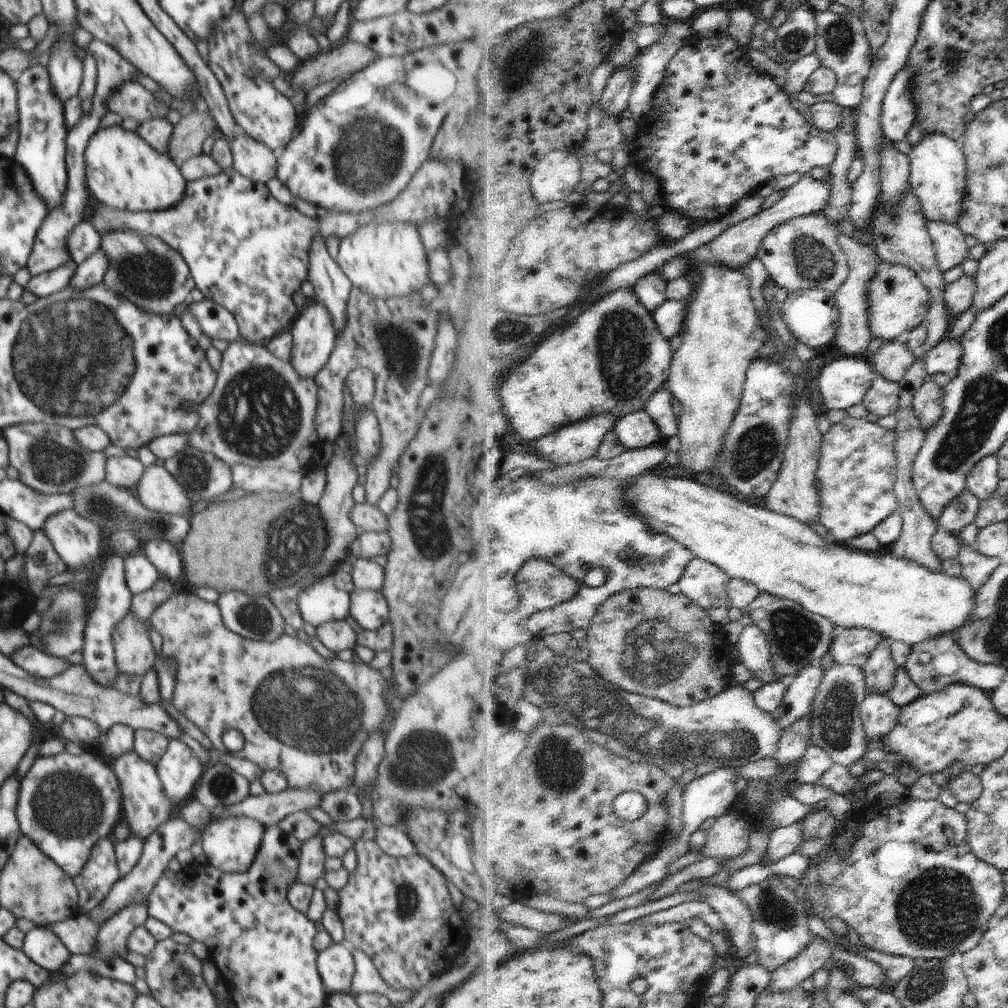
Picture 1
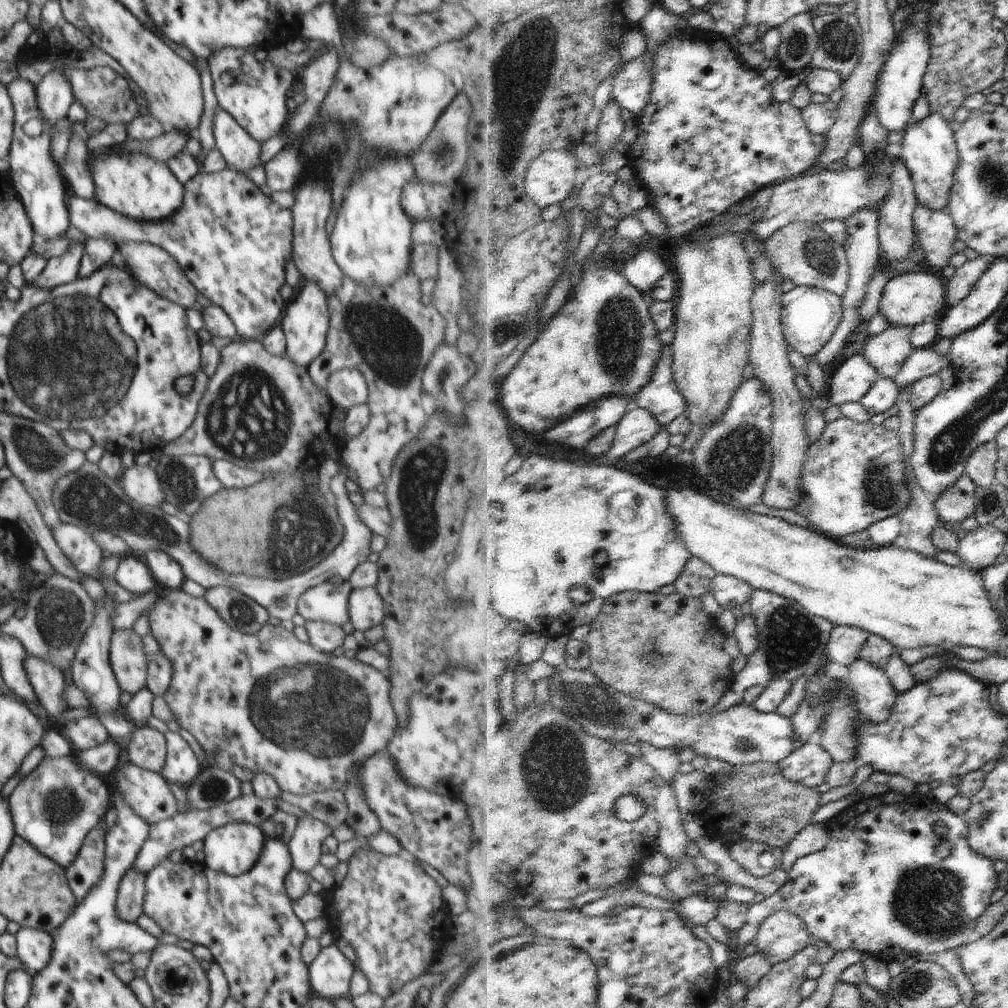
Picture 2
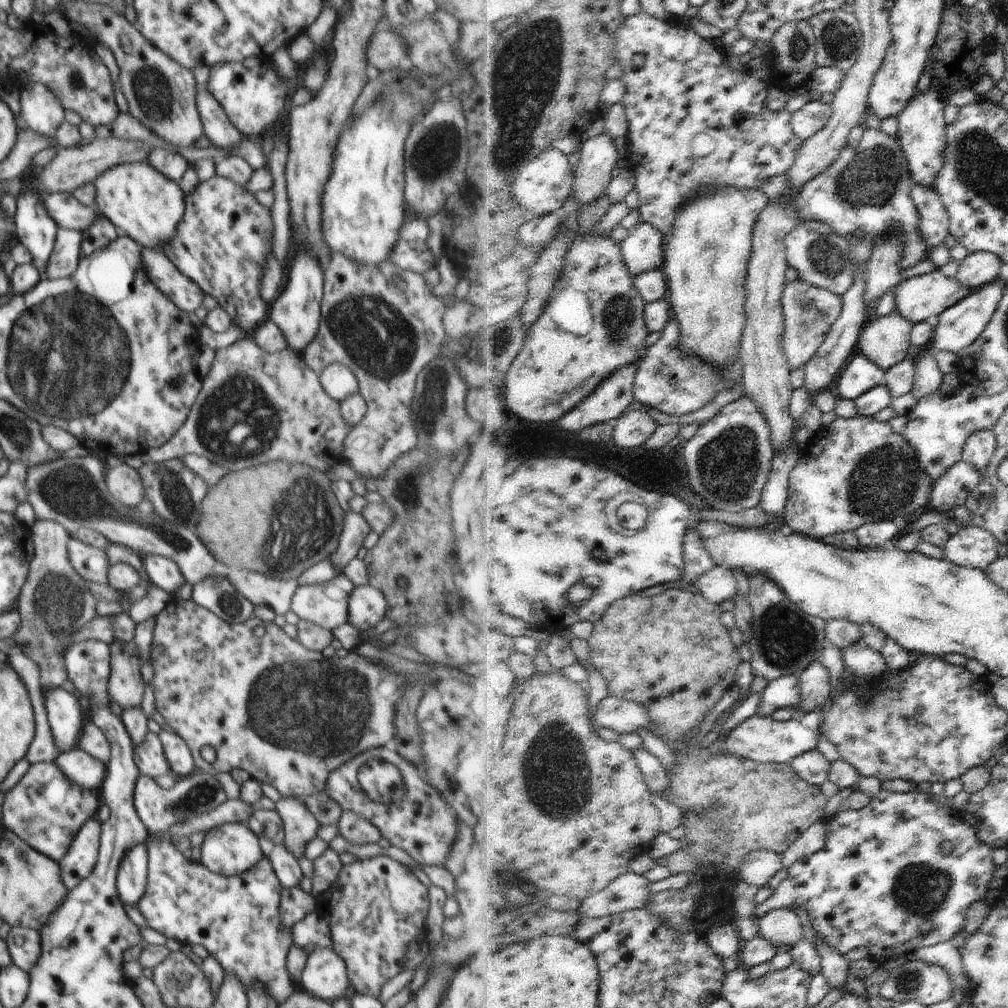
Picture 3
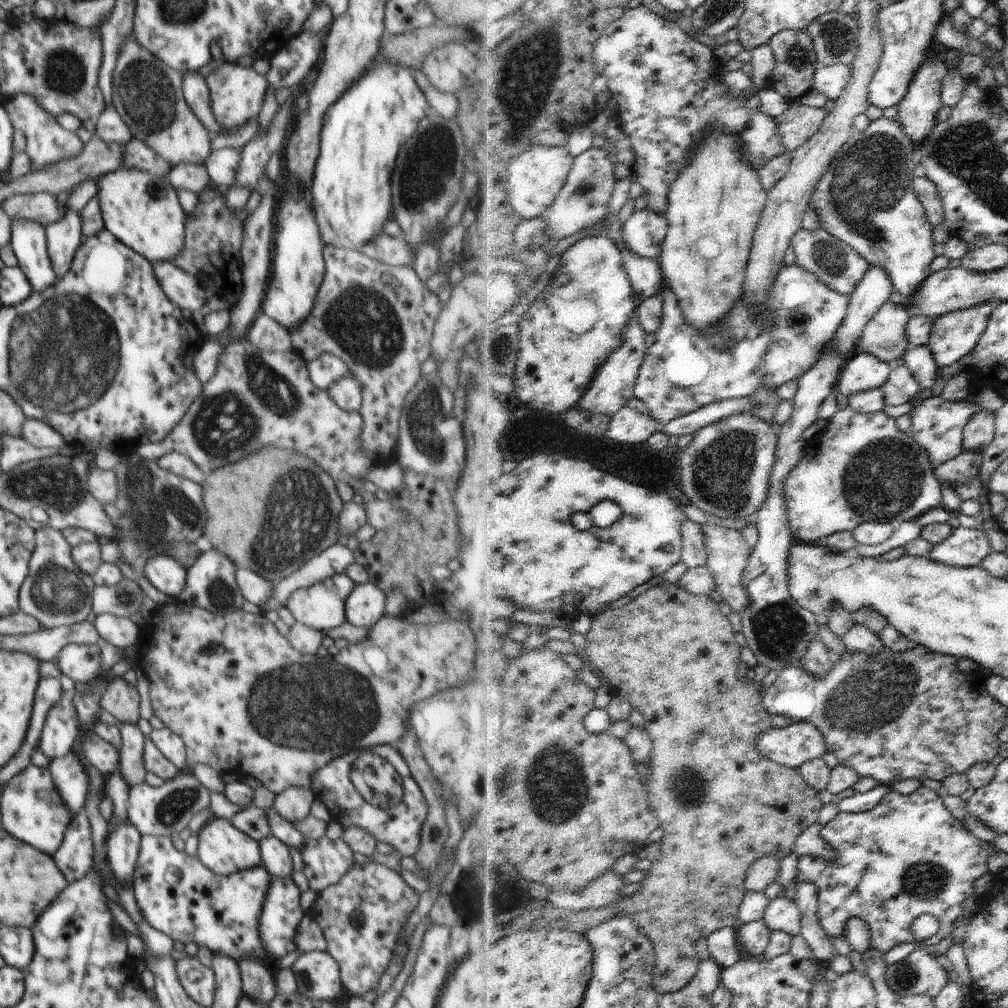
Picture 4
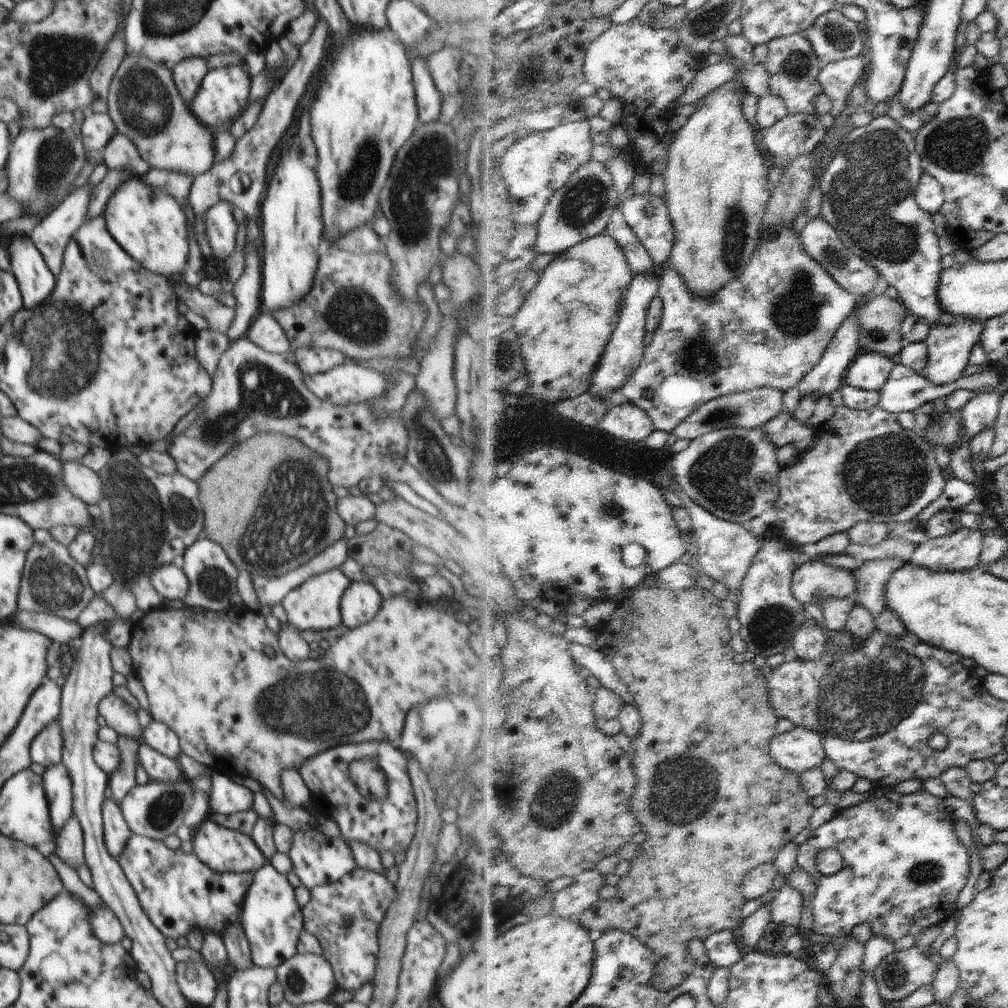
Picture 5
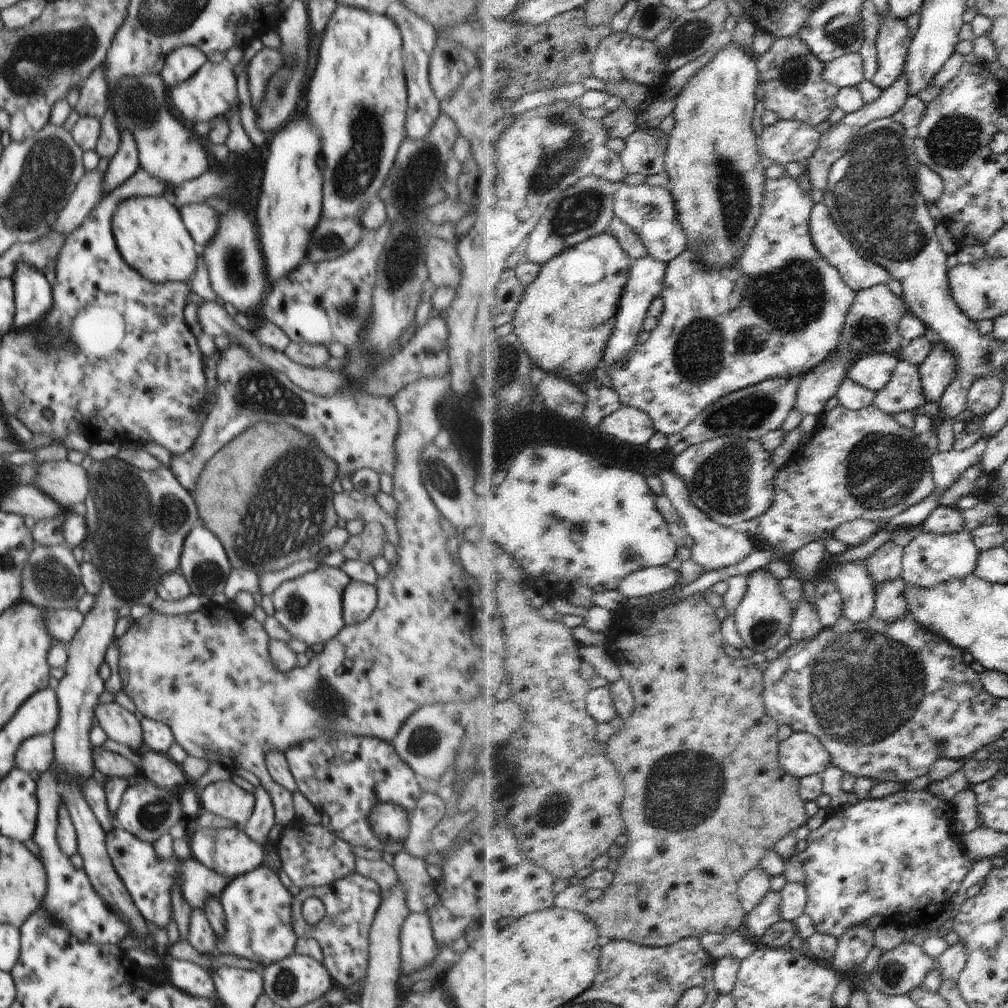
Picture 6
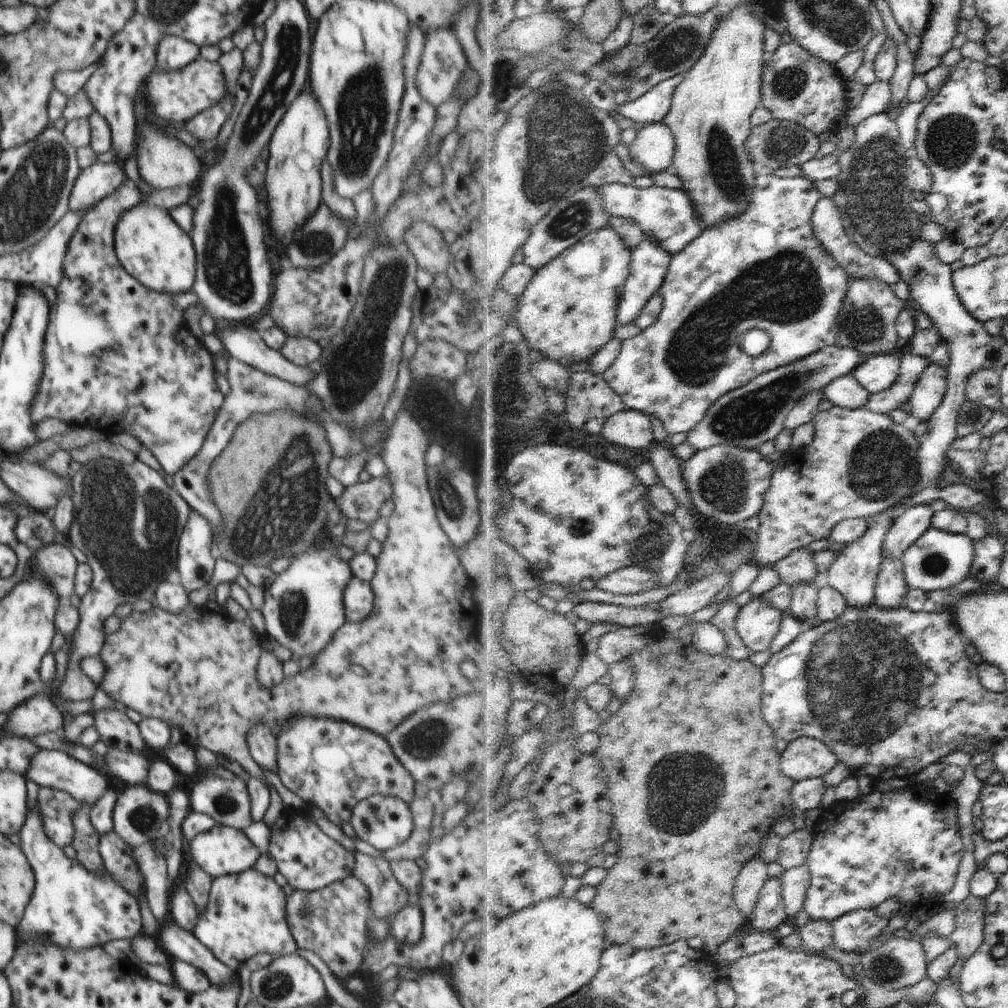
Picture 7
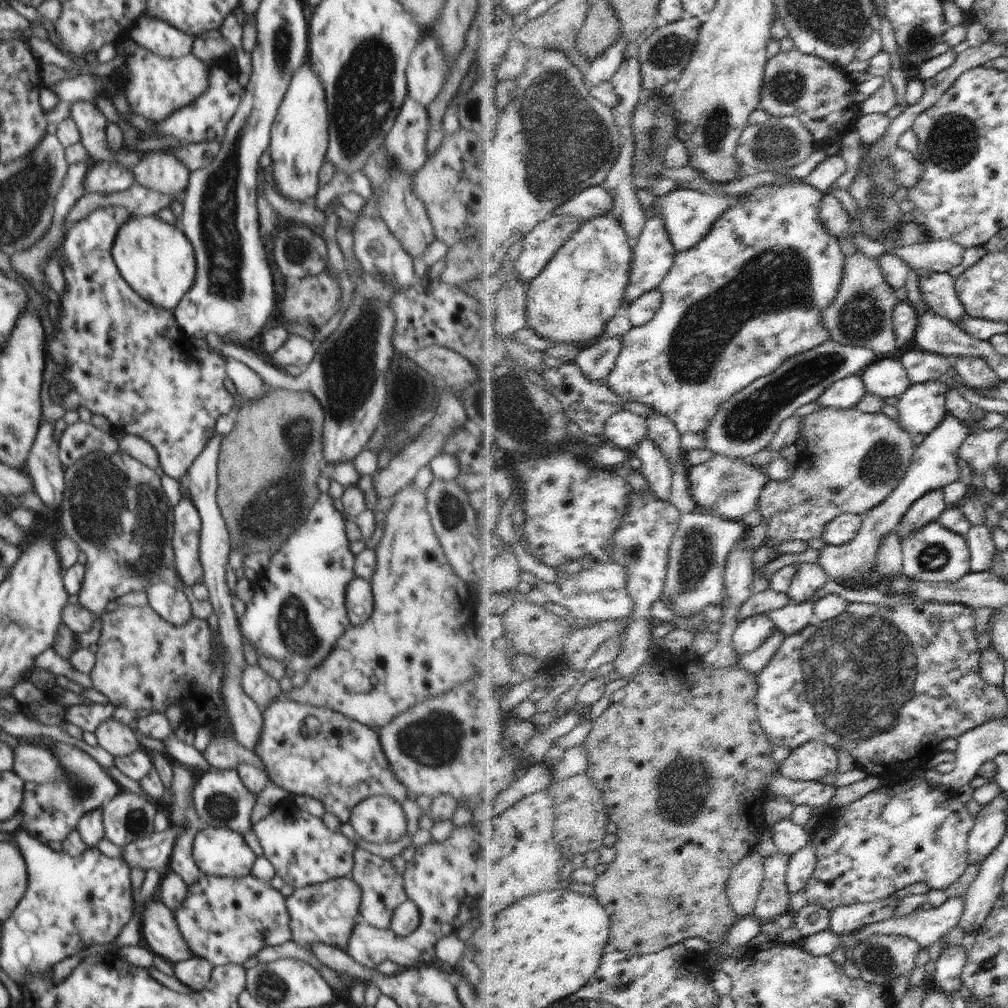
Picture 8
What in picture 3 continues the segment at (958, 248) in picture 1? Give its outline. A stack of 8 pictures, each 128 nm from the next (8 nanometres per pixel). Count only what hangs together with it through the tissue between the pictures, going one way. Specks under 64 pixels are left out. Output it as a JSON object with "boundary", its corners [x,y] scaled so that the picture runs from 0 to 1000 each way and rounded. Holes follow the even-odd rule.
{"boundary":[[[906,183],[906,197],[914,210],[912,230],[922,254],[941,233],[941,212],[927,187]]]}

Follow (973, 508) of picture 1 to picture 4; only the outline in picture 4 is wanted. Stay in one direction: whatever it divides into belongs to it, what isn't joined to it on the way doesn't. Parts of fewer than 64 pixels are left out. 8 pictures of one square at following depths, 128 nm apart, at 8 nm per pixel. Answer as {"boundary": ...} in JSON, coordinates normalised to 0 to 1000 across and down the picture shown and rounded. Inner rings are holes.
{"boundary":[[[956,446],[953,451],[948,452],[945,456],[928,464],[927,472],[929,476],[933,476],[935,486],[937,486],[937,478],[940,478],[944,484],[948,485],[950,482],[958,480],[962,474],[971,472],[976,449]]]}

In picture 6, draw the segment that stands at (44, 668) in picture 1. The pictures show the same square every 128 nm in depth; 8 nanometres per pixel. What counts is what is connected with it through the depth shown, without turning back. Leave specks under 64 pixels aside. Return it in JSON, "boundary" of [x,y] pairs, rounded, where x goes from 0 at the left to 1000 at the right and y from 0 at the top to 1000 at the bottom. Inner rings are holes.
{"boundary":[[[48,727],[27,732],[17,744],[16,758],[18,763],[26,766],[43,767],[53,762],[55,742],[53,732]]]}

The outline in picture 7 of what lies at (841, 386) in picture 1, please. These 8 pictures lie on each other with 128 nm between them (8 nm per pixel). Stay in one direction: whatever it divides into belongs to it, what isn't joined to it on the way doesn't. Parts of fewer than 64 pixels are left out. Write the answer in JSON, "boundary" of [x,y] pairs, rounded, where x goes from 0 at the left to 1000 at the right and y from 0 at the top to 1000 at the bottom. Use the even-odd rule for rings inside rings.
{"boundary":[[[888,349],[860,354],[847,371],[865,391],[874,390],[891,379],[895,371],[895,352],[894,349]]]}

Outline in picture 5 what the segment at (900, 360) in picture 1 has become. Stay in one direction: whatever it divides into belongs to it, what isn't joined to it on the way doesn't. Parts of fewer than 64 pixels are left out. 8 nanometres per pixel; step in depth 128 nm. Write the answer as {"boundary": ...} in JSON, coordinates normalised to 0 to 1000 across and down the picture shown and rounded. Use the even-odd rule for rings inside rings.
{"boundary":[[[868,290],[861,292],[861,300],[853,306],[853,319],[855,319],[855,350],[874,350],[876,353],[891,356],[900,345],[897,337],[896,324],[905,311],[895,298],[883,296],[881,292],[870,293]]]}

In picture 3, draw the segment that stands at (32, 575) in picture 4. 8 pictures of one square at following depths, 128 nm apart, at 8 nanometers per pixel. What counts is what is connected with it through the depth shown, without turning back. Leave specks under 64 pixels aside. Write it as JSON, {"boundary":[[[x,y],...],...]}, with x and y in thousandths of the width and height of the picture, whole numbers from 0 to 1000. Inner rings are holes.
{"boundary":[[[38,515],[31,524],[31,531],[35,540],[35,549],[31,556],[28,573],[17,593],[17,606],[21,616],[12,634],[21,642],[23,648],[39,661],[39,676],[43,687],[48,682],[67,681],[66,663],[62,653],[69,638],[64,637],[64,634],[67,634],[68,630],[77,628],[84,619],[87,619],[96,610],[94,604],[96,595],[86,584],[85,575],[69,560],[67,537],[71,532],[62,520],[50,515]]]}

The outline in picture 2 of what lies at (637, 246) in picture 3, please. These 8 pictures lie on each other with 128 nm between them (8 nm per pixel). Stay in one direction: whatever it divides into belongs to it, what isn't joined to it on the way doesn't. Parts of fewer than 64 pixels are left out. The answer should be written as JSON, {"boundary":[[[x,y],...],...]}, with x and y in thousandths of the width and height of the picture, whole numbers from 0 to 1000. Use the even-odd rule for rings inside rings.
{"boundary":[[[646,246],[632,248],[626,257],[618,262],[617,268],[641,293],[647,293],[653,281],[665,270],[663,262]]]}

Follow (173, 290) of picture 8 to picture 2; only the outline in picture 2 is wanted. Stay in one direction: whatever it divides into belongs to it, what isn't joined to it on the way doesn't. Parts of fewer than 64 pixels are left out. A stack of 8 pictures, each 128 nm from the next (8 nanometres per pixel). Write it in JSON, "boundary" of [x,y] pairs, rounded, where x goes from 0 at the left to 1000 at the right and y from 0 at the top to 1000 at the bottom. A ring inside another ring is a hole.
{"boundary":[[[106,148],[89,151],[93,155],[89,167],[94,185],[94,197],[111,208],[142,219],[169,217],[181,204],[183,184],[161,160],[143,152],[120,152]]]}

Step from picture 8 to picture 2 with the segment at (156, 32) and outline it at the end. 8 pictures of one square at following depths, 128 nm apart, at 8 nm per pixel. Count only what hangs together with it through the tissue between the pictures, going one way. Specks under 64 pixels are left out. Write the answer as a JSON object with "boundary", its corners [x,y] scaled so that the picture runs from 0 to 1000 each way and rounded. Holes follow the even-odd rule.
{"boundary":[[[214,107],[213,147],[223,157],[225,167],[244,174],[258,164],[258,142],[253,140],[224,110]]]}

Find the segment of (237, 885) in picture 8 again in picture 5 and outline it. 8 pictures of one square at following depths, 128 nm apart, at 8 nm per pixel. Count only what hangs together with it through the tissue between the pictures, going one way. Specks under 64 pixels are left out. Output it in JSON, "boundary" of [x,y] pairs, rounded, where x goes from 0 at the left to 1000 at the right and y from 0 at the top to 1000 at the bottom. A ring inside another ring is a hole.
{"boundary":[[[266,855],[252,865],[252,873],[244,883],[237,917],[248,937],[250,956],[260,960],[275,960],[295,946],[297,930],[301,925],[300,905],[293,893],[293,882],[285,869],[278,867]]]}

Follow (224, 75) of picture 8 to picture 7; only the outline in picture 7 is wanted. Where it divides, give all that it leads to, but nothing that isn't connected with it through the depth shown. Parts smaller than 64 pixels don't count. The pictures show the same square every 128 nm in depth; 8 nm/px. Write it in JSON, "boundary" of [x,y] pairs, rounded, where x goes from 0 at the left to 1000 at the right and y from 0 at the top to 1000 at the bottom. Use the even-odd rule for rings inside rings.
{"boundary":[[[225,91],[218,102],[213,103],[210,107],[205,107],[202,111],[192,115],[192,117],[181,122],[183,123],[183,128],[199,141],[215,137],[220,123],[224,121],[230,111],[232,101],[232,94]]]}

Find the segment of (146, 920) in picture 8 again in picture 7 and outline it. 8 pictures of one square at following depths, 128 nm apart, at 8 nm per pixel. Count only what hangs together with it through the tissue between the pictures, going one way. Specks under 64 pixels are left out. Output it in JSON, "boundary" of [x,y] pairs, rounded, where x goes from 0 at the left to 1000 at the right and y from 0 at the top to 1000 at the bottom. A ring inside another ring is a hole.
{"boundary":[[[168,913],[161,917],[155,931],[161,934],[162,943],[167,948],[191,956],[206,969],[210,977],[219,979],[233,968],[238,972],[236,964],[219,955],[189,925],[173,915]]]}

